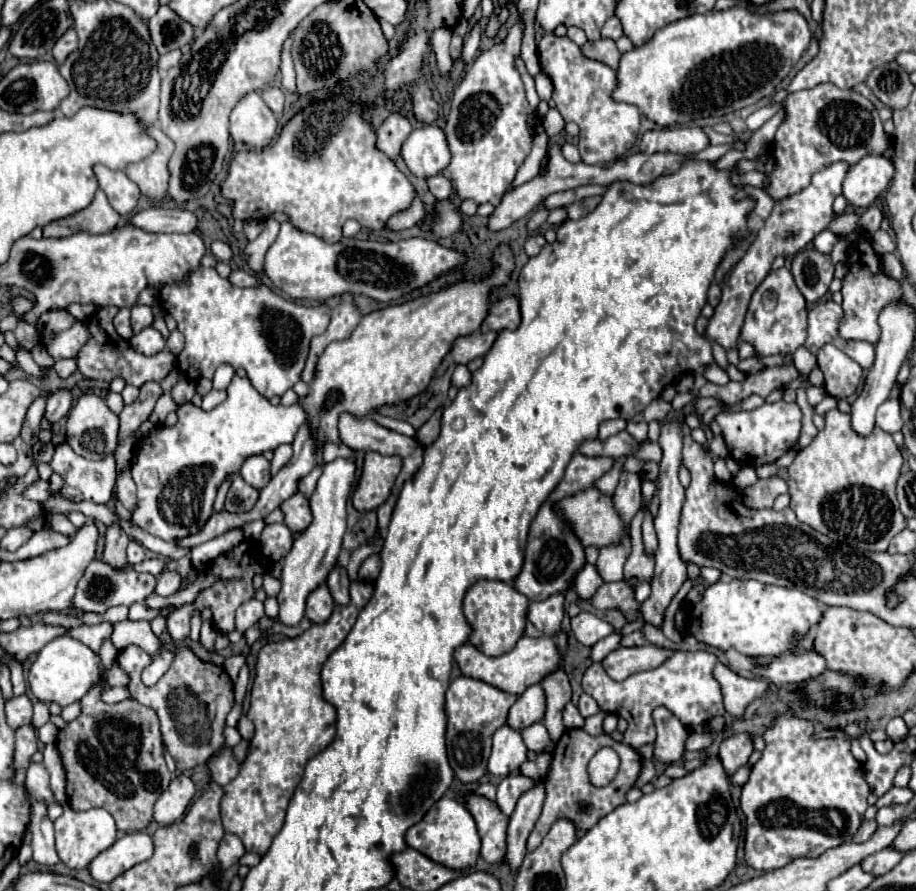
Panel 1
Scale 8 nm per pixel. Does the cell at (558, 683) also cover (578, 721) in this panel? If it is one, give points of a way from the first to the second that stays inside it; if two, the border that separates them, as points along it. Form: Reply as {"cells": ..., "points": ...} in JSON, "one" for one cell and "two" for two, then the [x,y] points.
{"cells":"two","points":[[567,730],[566,727],[564,727],[563,710],[564,707],[569,702],[571,702]]}

